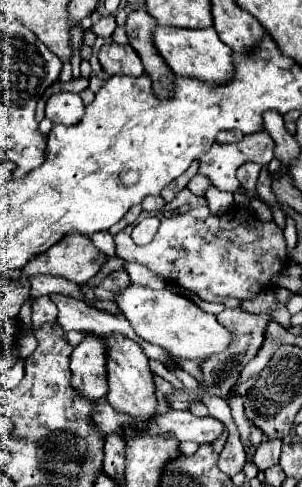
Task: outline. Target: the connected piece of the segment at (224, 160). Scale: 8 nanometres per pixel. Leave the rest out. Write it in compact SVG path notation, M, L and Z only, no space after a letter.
M252 133L252 135L244 135L242 141L238 143L214 143L208 151L204 151L198 157L198 175L208 177L208 181L218 187L220 191L234 193L240 188L240 183L236 180L236 169L246 163L246 161L254 161L260 165L268 165L274 159L274 141L270 141L270 137L266 137L266 133Z

